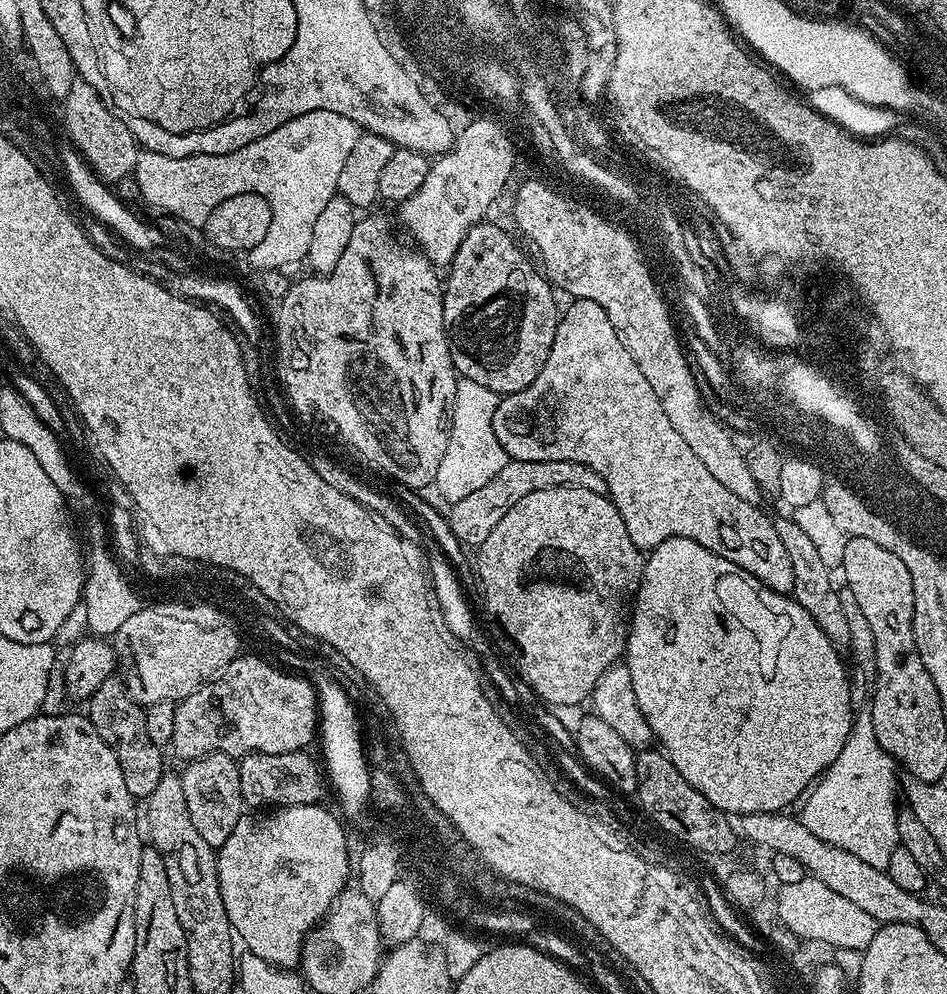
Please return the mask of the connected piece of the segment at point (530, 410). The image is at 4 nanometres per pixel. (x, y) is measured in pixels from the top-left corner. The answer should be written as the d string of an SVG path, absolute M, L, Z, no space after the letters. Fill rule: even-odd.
M573 299L571 303L565 312L563 309L559 313L554 342L538 378L534 378L526 390L503 397L501 408L491 409L494 434L498 442L502 442L502 450L513 460L569 460L597 472L602 482L606 482L608 496L618 514L622 514L622 522L626 522L630 542L641 550L654 549L675 536L690 538L698 542L698 546L706 546L706 550L726 558L726 562L742 566L742 570L751 573L770 590L791 593L794 570L782 546L782 538L778 538L773 517L768 517L763 507L742 502L738 494L730 494L730 490L702 466L694 450L690 450L678 430L670 426L670 418L662 411L658 394L654 394L650 382L646 382L642 370L638 370L638 362L634 362L630 350L622 346L622 338L618 338L618 330L614 330L614 322L610 322L606 310L602 310L598 302L589 300Z

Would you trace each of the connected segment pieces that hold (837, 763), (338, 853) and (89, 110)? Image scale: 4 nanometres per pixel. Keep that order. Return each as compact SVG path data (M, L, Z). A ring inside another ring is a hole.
M857 699L854 704L852 729L846 738L846 746L830 762L830 766L803 801L804 809L798 819L827 844L841 848L870 862L870 866L884 870L890 862L890 854L898 846L896 839L896 772L898 765L878 746L872 721L872 701ZM808 800L808 801L807 801Z
M323 803L319 804L290 804L287 806L277 807L269 816L251 816L245 814L240 817L238 826L234 826L230 838L226 838L226 842L218 850L216 857L216 865L218 866L218 882L222 890L222 902L226 906L226 914L232 923L233 933L237 937L244 939L244 948L247 951L258 954L258 958L262 958L268 964L275 964L278 968L295 969L300 963L300 955L304 949L304 940L308 937L309 932L324 919L324 915L328 913L329 908L344 891L350 880L350 872L348 876L348 840L344 837L346 833L345 825L342 823L341 817L337 815L331 808L324 808Z
M76 78L70 92L62 101L64 128L68 131L70 144L83 156L85 163L105 182L119 182L129 179L135 173L138 154L141 149L132 130L108 109L90 82Z

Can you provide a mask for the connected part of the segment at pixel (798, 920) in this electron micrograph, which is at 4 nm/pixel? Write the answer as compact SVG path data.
M806 875L799 882L781 884L777 887L776 910L781 925L792 931L800 939L814 940L830 945L830 948L848 948L863 952L879 928L879 921L861 910L848 898L831 890L824 882Z

